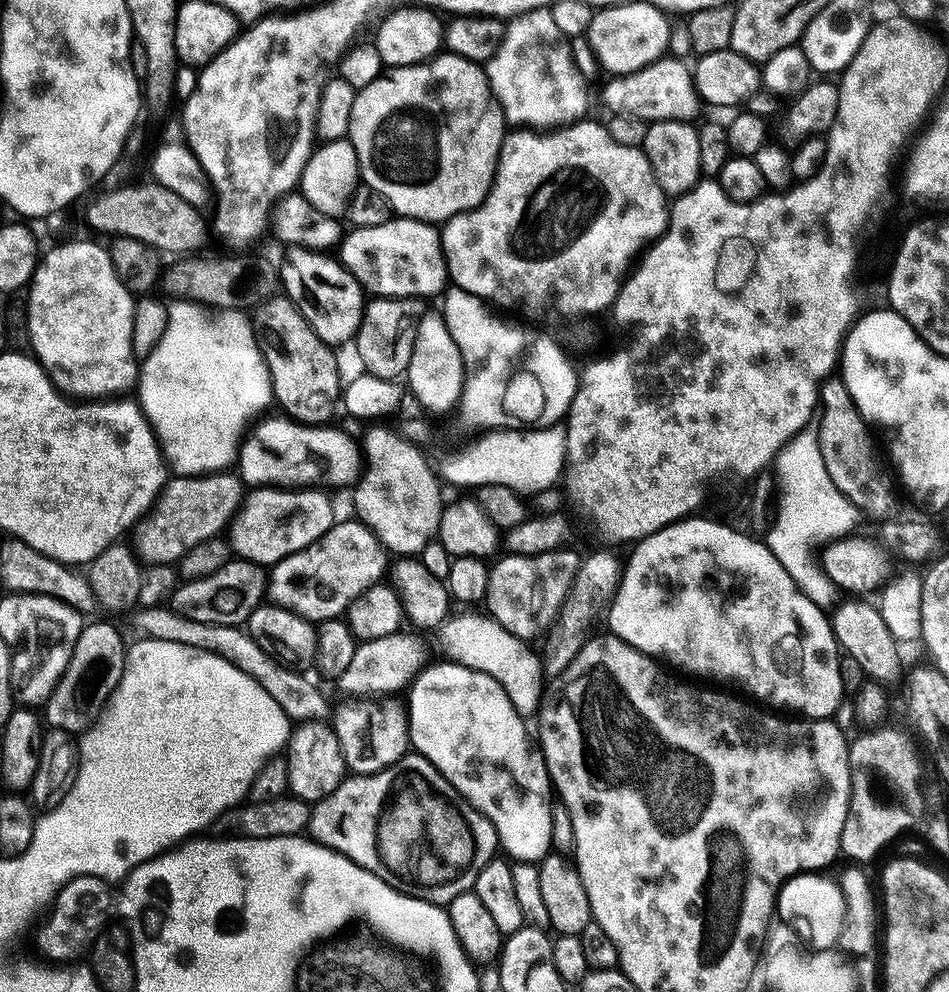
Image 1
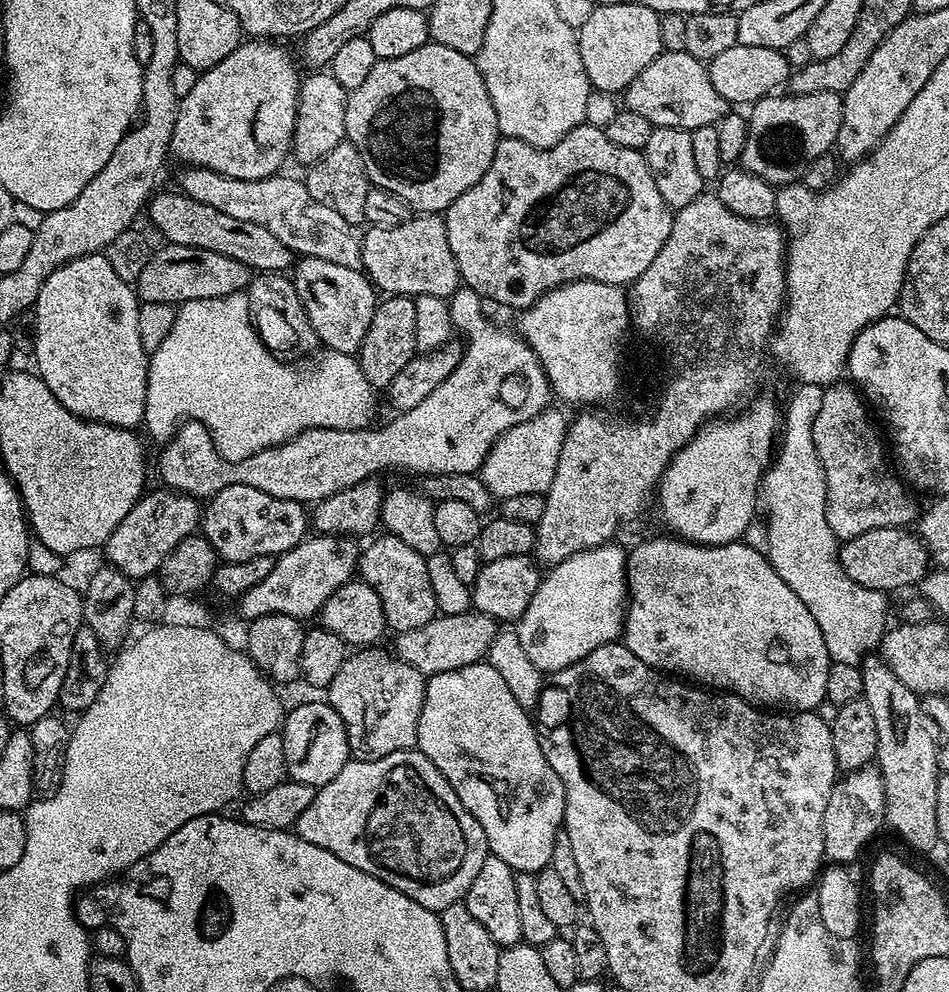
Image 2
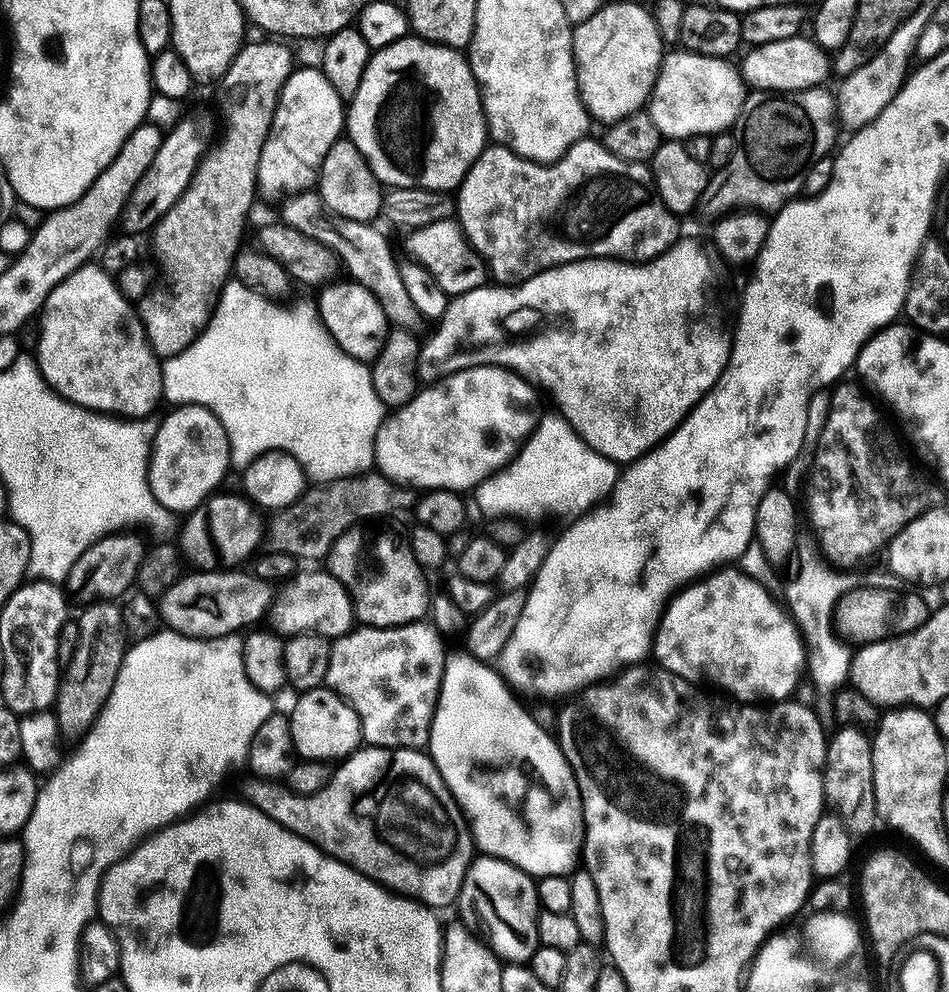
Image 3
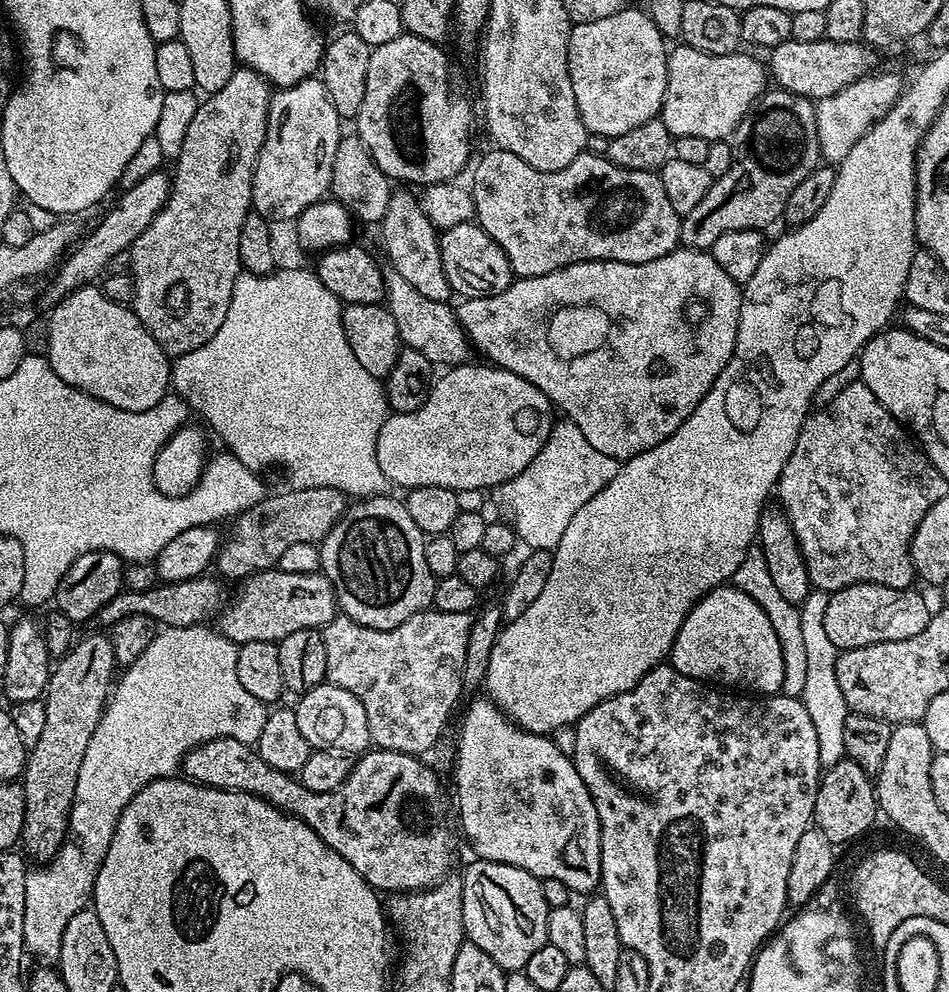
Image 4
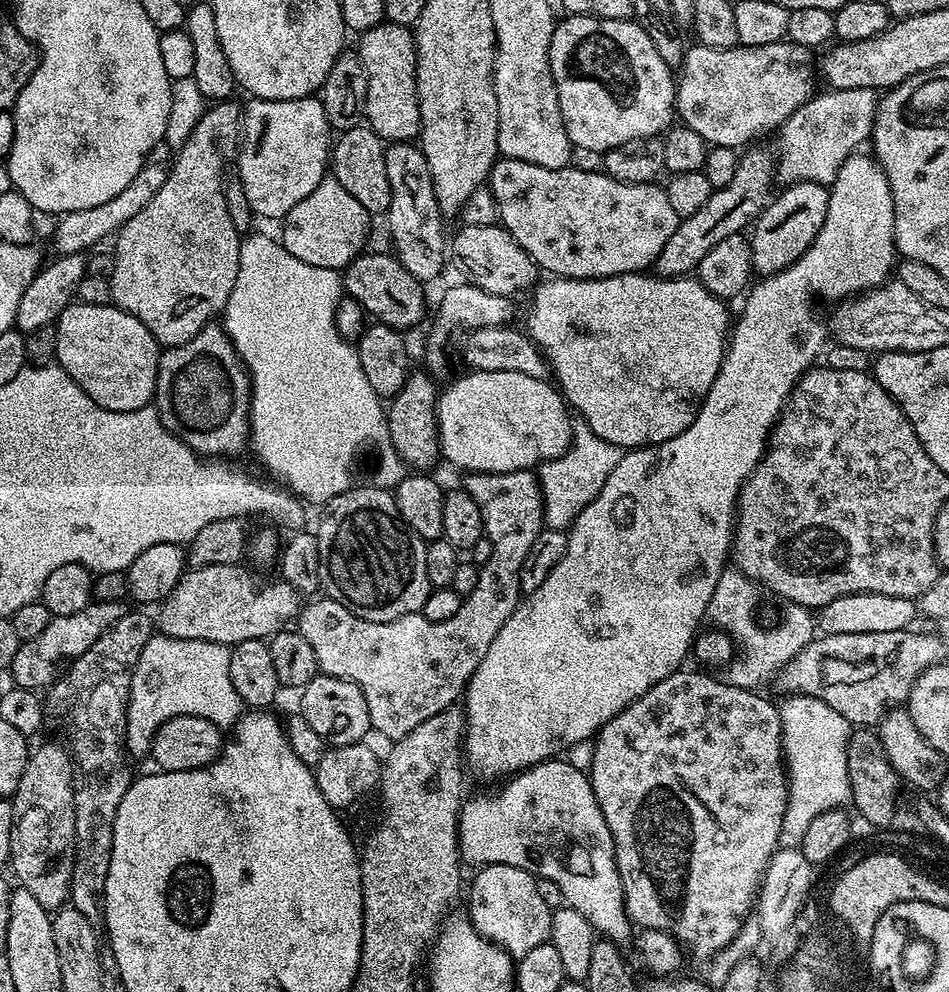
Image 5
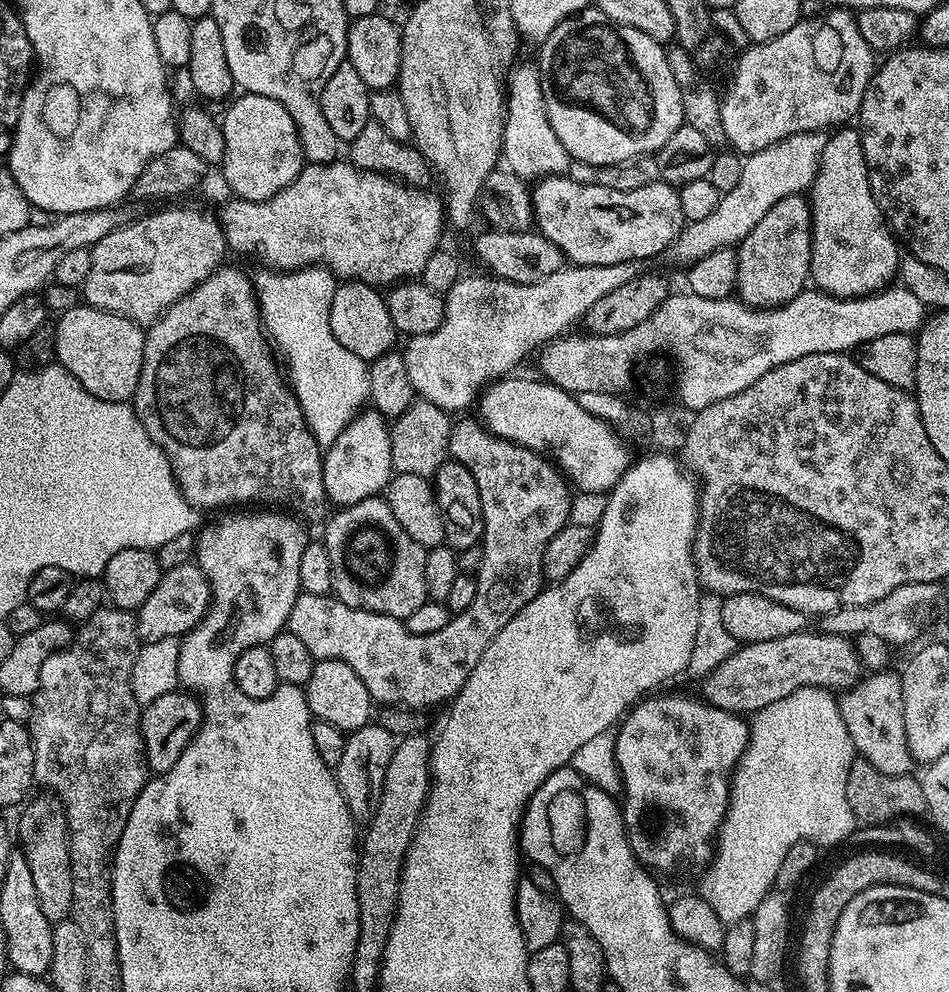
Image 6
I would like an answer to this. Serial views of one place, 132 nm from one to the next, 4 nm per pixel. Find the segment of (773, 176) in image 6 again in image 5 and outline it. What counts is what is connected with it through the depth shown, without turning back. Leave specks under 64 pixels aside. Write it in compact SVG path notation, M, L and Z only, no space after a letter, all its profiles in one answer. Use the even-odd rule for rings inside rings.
M855 88L854 90L824 90L813 95L807 100L790 118L786 118L784 125L778 129L780 136L780 156L775 157L774 172L777 177L784 179L785 185L797 184L798 182L814 182L830 186L836 181L836 175L845 160L848 160L857 151L860 143L867 141L872 135L878 92L874 88Z

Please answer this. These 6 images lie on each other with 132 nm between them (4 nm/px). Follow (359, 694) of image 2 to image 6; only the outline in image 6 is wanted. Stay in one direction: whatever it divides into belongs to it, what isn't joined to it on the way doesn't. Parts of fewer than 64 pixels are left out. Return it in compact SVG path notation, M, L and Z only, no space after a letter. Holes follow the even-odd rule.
M457 419L452 426L450 434L450 446L448 454L451 459L464 464L466 470L470 470L470 474L474 474L474 483L478 486L478 494L482 498L482 518L484 519L484 557L482 558L482 566L478 573L478 587L476 589L476 597L474 602L470 602L470 606L466 606L466 610L455 613L451 622L442 630L438 630L438 634L414 634L408 629L407 623L403 619L387 616L386 614L378 614L370 610L358 610L354 606L346 606L346 602L336 599L335 595L319 596L318 594L310 594L309 592L301 592L296 597L294 606L288 615L286 625L287 631L292 632L299 640L304 643L310 650L310 654L315 656L317 660L337 660L338 662L346 662L346 666L350 666L350 670L354 670L354 674L358 674L358 678L362 678L362 686L366 686L366 690L371 694L373 701L377 705L383 706L399 706L409 710L421 710L420 708L432 708L435 704L447 705L455 700L456 695L462 690L462 686L466 686L466 678L470 678L470 674L474 670L474 666L478 666L478 658L482 658L482 654L486 654L486 646L490 646L490 642L494 642L494 638L498 638L498 634L502 630L502 626L506 626L506 622L510 622L514 618L514 614L518 614L518 610L522 610L522 606L526 606L526 602L530 602L540 593L544 579L544 555L546 554L546 546L550 546L550 538L554 538L554 534L558 534L558 530L562 530L570 523L568 515L570 514L570 506L572 505L573 493L570 491L570 484L562 475L559 467L549 457L534 452L522 446L515 444L509 440L498 438L492 432L484 427L483 423L475 422L471 424L468 420Z

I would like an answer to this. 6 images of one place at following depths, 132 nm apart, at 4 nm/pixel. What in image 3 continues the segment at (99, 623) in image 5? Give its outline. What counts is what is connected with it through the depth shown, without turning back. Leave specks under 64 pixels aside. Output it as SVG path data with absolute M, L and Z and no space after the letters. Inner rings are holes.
M192 570L181 575L180 580L158 598L161 621L171 631L199 640L240 634L259 625L256 623L265 619L272 606L274 588L269 581L244 571Z

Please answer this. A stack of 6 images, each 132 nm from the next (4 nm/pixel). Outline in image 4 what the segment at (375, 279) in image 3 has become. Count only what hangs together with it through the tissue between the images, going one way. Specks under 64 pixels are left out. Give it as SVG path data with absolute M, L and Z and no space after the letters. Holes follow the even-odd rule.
M391 268L384 271L385 305L397 323L401 343L425 355L434 366L455 366L469 363L474 349L464 327L457 320L455 309L447 302L423 297L402 274Z

